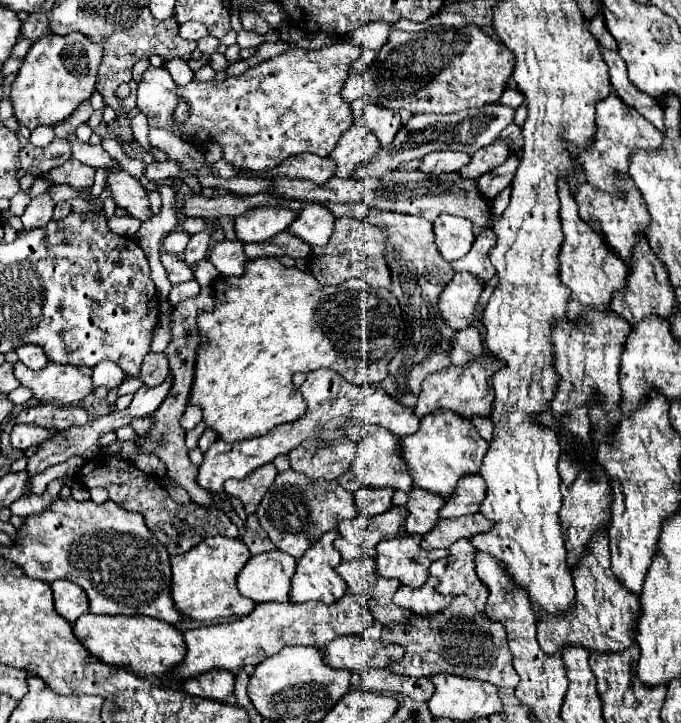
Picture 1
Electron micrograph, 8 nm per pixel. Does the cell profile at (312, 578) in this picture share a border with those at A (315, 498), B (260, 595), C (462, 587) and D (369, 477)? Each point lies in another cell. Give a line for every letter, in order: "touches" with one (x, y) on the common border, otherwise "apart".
A: touches (315, 542)
B: touches (291, 579)
C: apart
D: apart

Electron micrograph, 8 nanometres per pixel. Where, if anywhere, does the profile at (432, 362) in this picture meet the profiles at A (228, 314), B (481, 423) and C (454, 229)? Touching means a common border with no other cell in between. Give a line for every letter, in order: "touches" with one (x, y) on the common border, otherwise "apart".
A: touches (403, 335)
B: apart
C: touches (436, 246)

